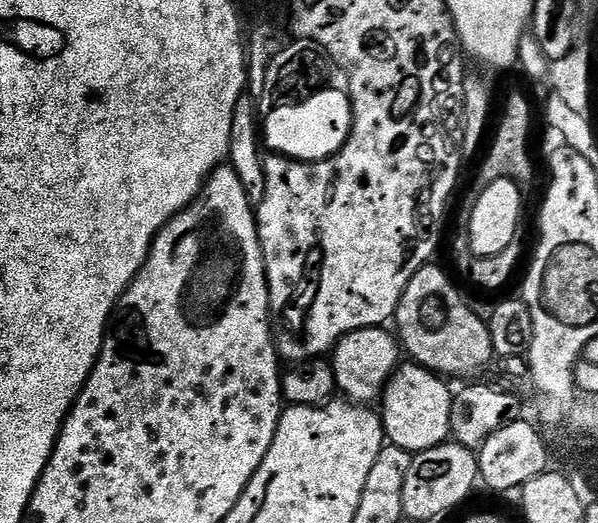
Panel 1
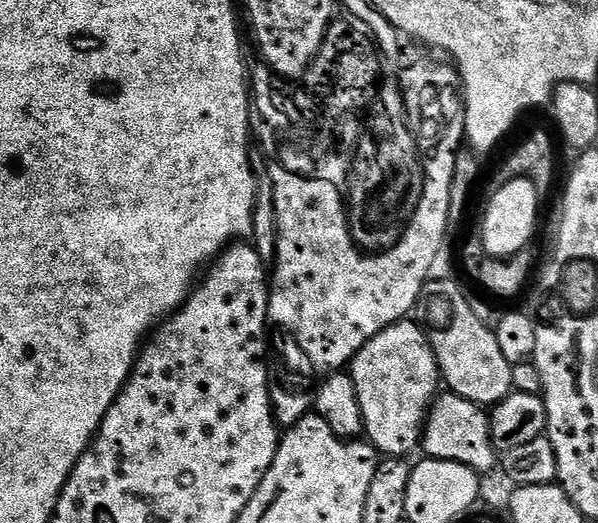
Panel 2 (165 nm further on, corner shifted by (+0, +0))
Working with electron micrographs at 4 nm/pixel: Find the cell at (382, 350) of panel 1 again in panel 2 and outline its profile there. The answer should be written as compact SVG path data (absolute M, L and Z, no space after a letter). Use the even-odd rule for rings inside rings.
M412 318L391 324L370 338L350 365L350 375L362 406L367 443L385 457L408 458L415 448L417 451L421 447L424 421L442 388L439 362L428 341L427 331L417 324Z

